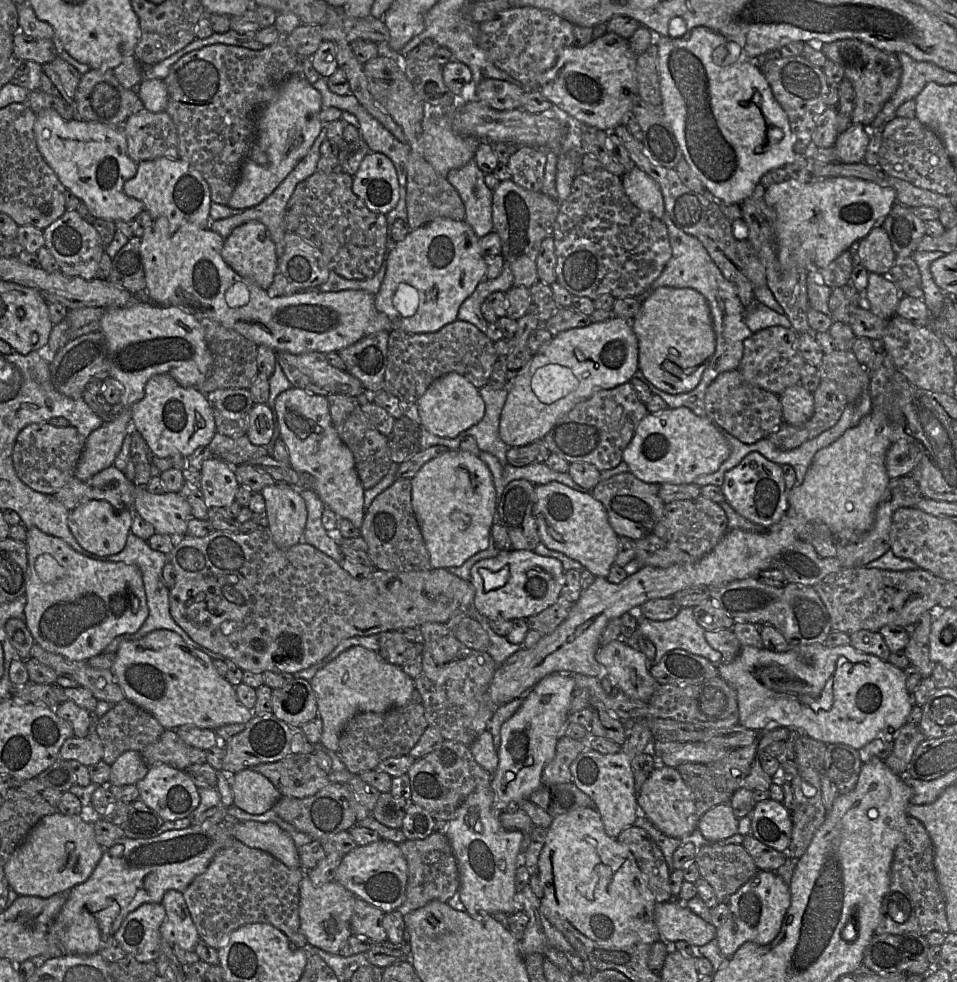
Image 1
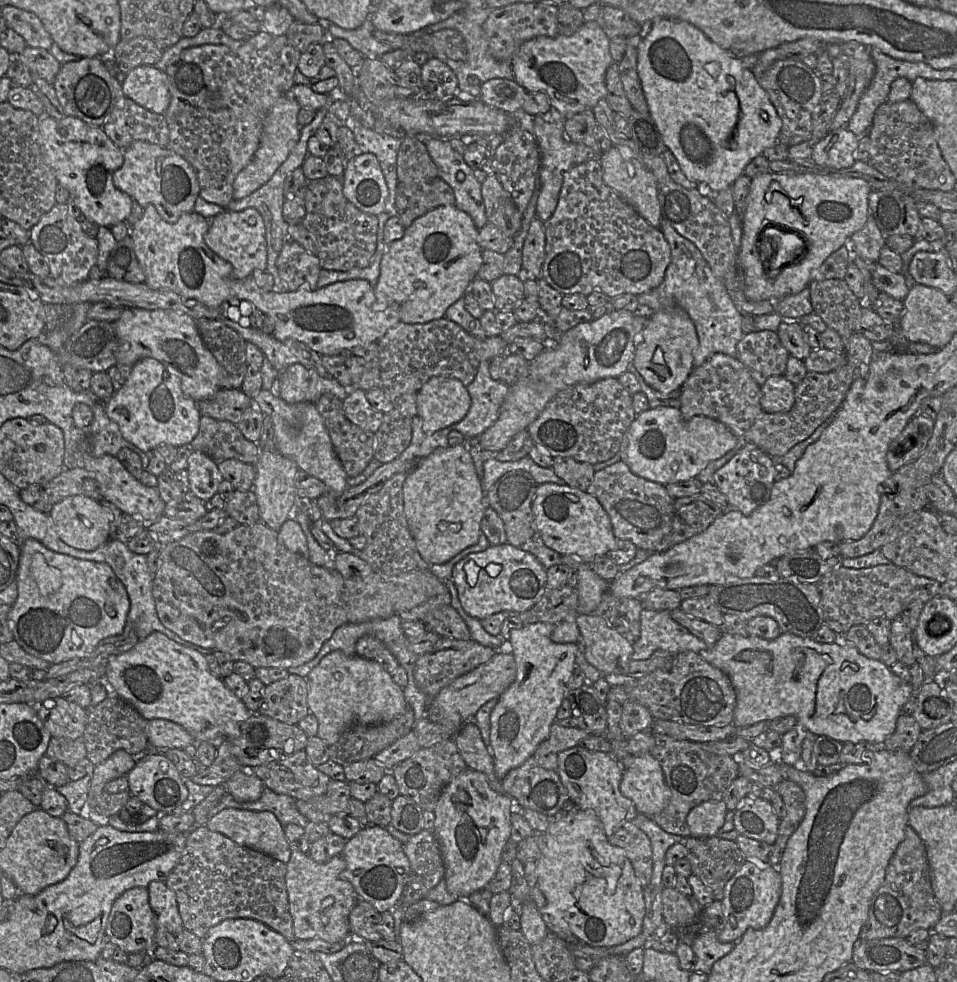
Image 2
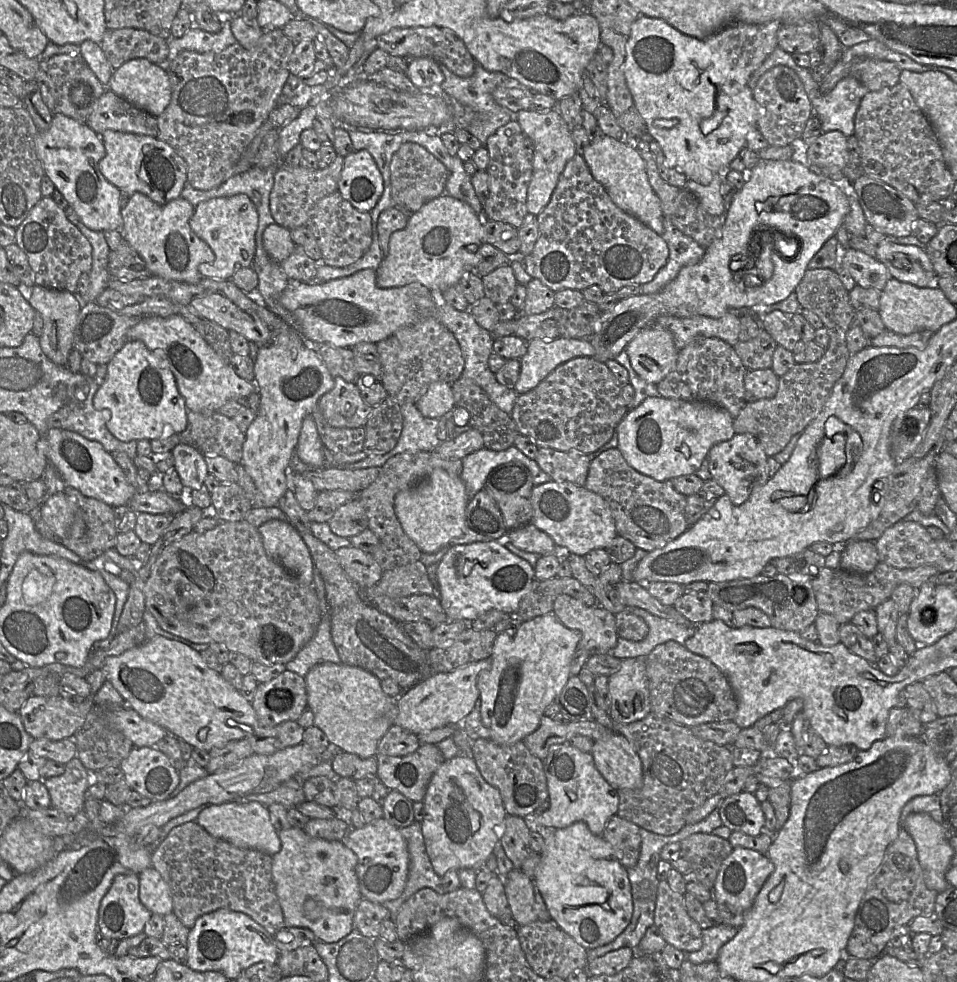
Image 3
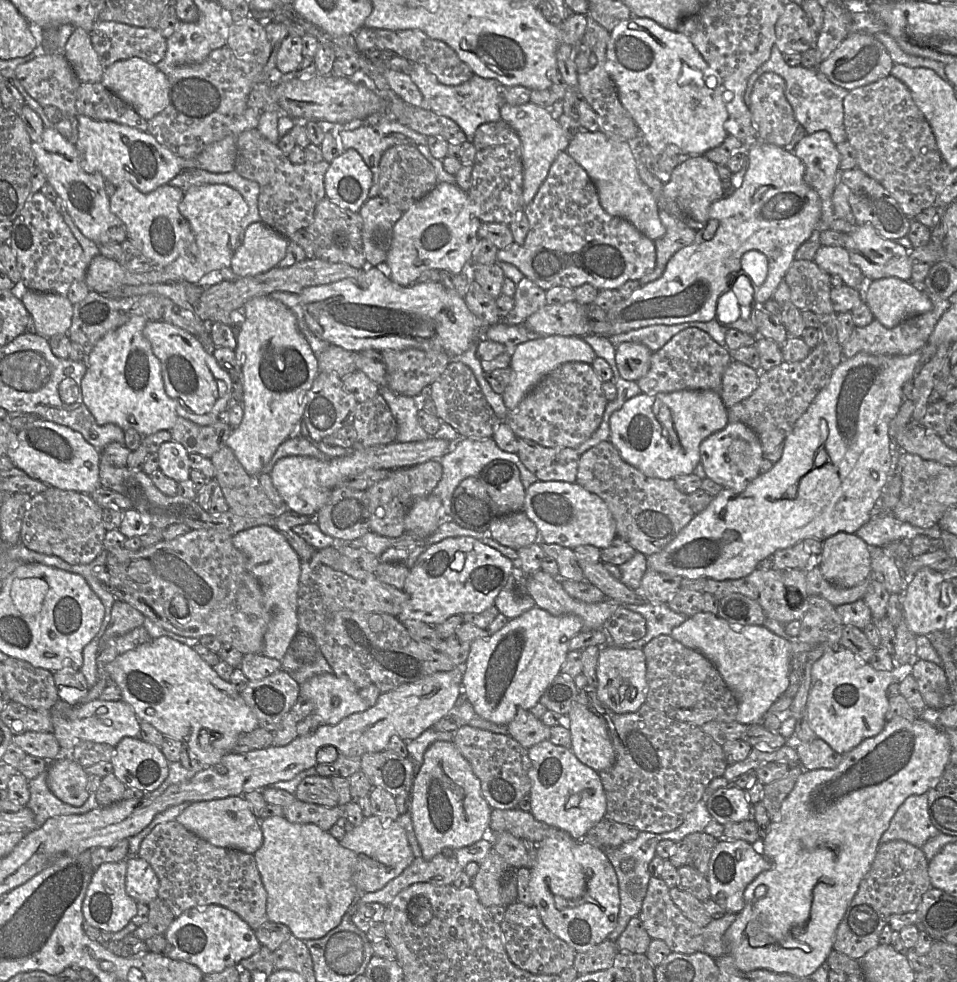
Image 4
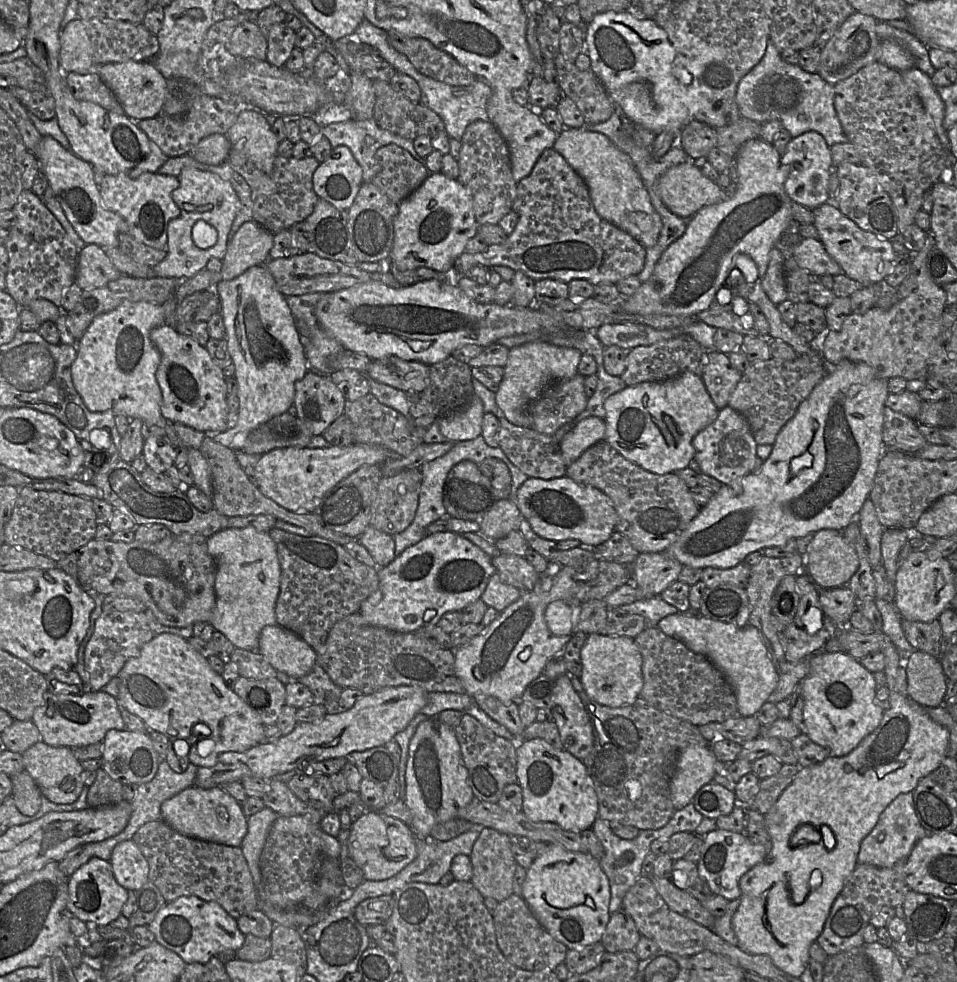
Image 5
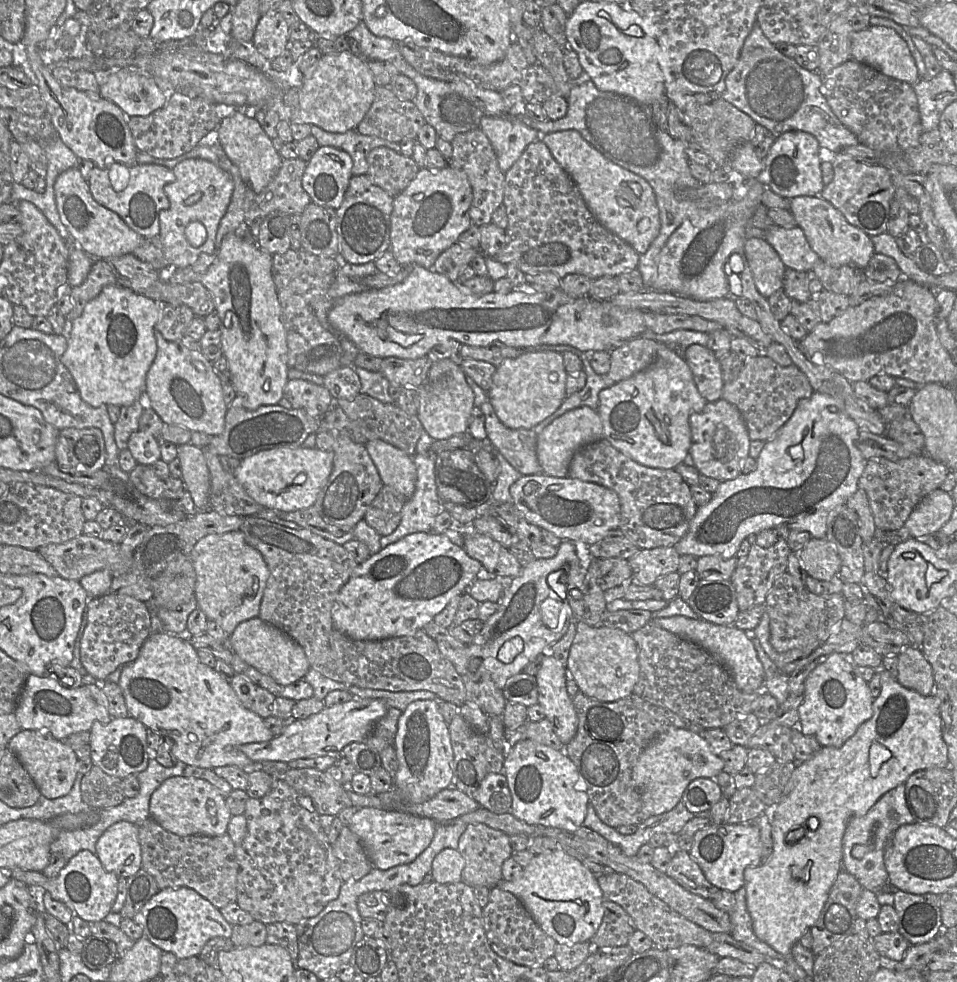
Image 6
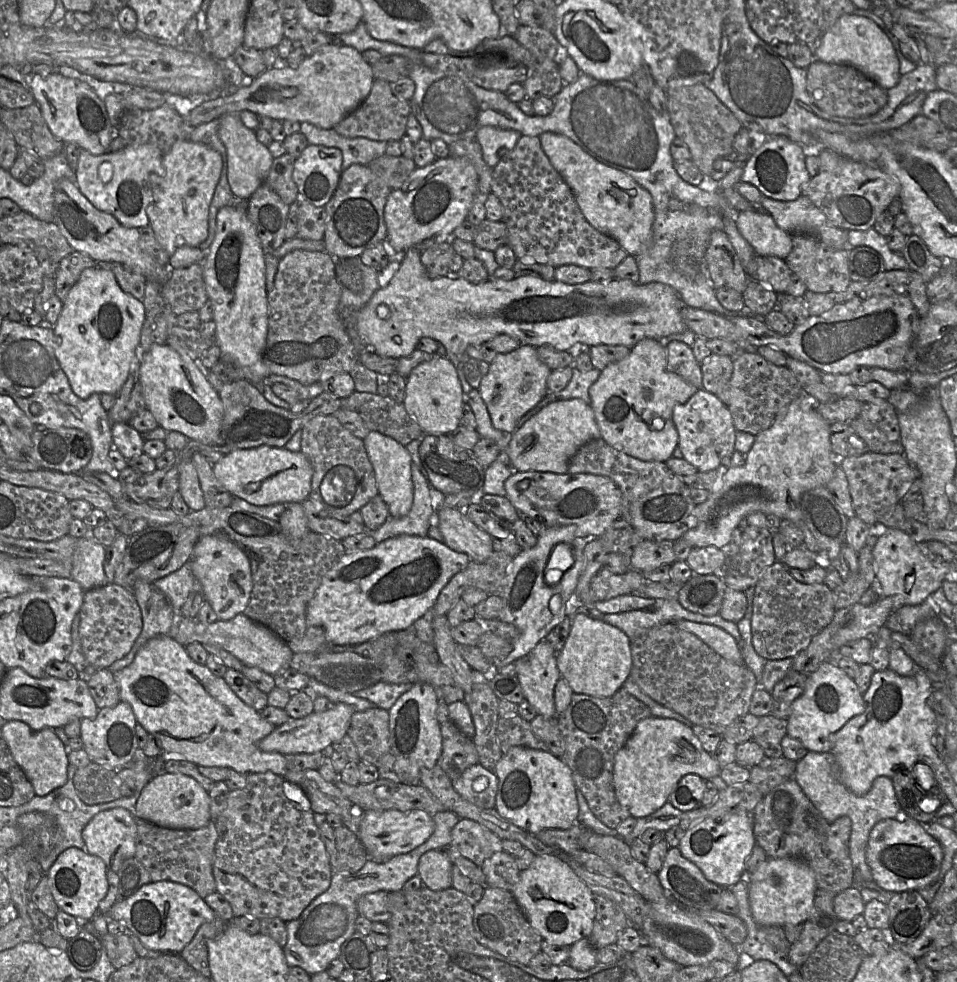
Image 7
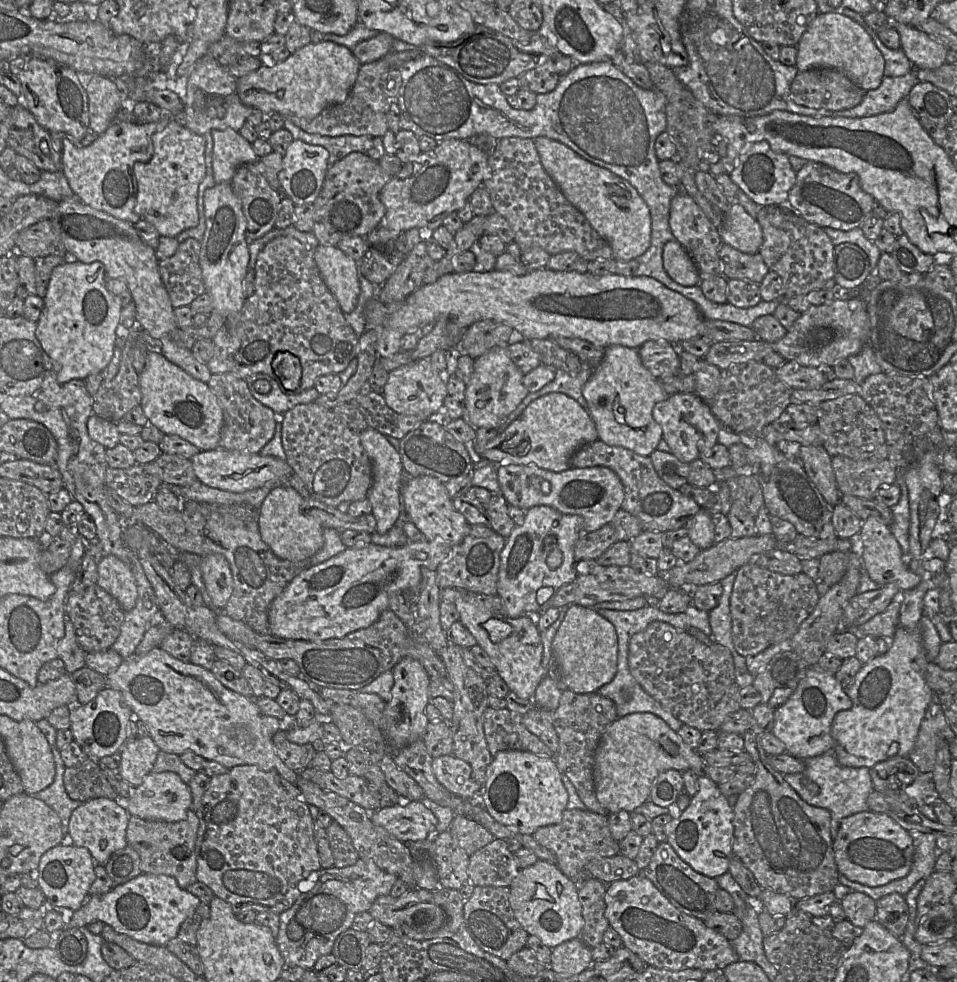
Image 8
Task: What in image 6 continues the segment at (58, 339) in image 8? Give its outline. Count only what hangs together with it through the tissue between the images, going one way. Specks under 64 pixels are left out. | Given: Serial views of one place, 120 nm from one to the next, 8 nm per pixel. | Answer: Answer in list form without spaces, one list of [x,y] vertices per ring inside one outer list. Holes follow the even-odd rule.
[[[110,285],[89,301],[71,325],[67,349],[61,362],[68,369],[81,398],[90,406],[129,406],[145,391],[146,375],[157,344],[155,326],[163,303],[121,285]]]

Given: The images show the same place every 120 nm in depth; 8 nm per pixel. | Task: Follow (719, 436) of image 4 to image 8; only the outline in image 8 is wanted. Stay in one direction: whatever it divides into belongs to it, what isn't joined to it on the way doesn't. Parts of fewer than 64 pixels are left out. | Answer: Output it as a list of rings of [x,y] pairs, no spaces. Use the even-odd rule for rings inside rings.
[[[675,393],[655,404],[652,411],[654,420],[661,426],[662,439],[671,452],[685,463],[699,459],[703,450],[709,450],[718,443],[718,433],[724,425],[711,411],[710,405],[696,393]]]

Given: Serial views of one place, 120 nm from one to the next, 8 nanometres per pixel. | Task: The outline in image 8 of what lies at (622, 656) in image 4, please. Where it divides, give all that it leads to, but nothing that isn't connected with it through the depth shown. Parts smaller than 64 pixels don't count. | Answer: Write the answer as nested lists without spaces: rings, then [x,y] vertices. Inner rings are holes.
[[[569,605],[552,642],[554,666],[568,687],[577,694],[597,693],[617,672],[618,638],[615,627],[597,610]]]

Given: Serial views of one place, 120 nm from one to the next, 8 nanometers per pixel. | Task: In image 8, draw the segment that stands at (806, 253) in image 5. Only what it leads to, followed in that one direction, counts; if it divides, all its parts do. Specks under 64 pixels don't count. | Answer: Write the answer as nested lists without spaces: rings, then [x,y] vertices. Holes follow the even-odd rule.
[[[737,202],[724,214],[719,232],[724,243],[744,253],[758,253],[763,243],[760,224]]]

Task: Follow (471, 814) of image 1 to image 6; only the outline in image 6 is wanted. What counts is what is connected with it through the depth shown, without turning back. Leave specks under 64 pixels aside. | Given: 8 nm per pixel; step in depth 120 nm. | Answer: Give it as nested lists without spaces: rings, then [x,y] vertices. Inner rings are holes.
[[[417,700],[407,706],[398,719],[394,748],[398,758],[394,784],[407,801],[421,803],[453,786],[453,748],[438,702]]]

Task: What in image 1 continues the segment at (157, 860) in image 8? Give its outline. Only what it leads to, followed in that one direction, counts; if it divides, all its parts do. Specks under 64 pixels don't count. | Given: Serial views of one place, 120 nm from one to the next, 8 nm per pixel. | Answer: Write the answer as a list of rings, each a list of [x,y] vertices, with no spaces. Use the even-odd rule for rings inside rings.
[[[229,838],[207,869],[182,894],[199,937],[215,949],[223,947],[234,930],[252,923],[271,924],[285,933],[295,947],[305,949],[308,942],[302,933],[299,918],[300,883],[304,876],[302,868],[289,868],[271,854]]]

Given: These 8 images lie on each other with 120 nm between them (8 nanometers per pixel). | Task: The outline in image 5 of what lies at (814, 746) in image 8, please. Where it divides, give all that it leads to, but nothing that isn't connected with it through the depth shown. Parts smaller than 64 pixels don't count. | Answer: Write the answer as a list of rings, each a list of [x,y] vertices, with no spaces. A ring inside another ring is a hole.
[[[844,651],[814,654],[802,688],[805,700],[803,733],[827,749],[830,756],[849,754],[883,719],[884,710],[876,699],[877,685],[873,673]]]

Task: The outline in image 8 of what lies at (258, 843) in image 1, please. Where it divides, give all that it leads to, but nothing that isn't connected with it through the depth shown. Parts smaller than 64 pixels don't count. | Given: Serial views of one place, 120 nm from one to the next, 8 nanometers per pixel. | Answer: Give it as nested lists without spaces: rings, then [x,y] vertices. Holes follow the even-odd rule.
[[[174,772],[150,773],[136,787],[135,794],[128,800],[127,811],[131,816],[143,820],[179,822],[187,818],[193,798],[191,790],[178,774]]]

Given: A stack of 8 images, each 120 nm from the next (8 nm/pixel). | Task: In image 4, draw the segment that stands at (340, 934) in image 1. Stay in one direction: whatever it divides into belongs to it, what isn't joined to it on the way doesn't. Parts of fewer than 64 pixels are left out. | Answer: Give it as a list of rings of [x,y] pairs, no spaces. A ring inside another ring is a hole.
[[[285,816],[261,819],[261,829],[263,844],[254,857],[267,892],[268,919],[286,925],[293,936],[304,941],[324,937],[341,923],[345,913],[354,905],[358,890],[353,881],[353,852],[317,825],[290,822]]]

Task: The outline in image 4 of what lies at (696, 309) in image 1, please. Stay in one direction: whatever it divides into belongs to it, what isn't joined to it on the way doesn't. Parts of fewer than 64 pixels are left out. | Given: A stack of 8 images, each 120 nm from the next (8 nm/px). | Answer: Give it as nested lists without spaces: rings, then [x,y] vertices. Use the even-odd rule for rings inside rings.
[[[622,342],[616,346],[615,361],[623,379],[637,381],[649,371],[652,351],[636,342]]]

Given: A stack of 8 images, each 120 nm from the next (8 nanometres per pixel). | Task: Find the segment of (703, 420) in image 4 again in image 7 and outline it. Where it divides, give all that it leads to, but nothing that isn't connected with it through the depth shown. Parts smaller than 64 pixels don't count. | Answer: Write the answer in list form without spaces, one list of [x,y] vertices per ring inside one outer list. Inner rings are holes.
[[[646,338],[631,347],[629,354],[622,360],[608,364],[601,372],[595,383],[589,388],[589,395],[591,398],[591,407],[595,414],[595,419],[601,434],[601,438],[605,440],[610,446],[618,451],[637,458],[643,461],[666,462],[673,456],[673,453],[678,445],[678,432],[673,422],[673,409],[678,404],[685,404],[698,391],[698,389],[685,381],[679,375],[669,372],[667,365],[667,351],[664,342],[656,339]]]

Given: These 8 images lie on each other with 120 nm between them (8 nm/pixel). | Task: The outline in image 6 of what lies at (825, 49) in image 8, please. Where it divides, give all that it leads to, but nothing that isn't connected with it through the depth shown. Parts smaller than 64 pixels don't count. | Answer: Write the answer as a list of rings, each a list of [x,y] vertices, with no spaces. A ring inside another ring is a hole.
[[[870,25],[853,36],[851,60],[870,65],[888,77],[911,85],[920,77],[906,41],[884,26]]]

